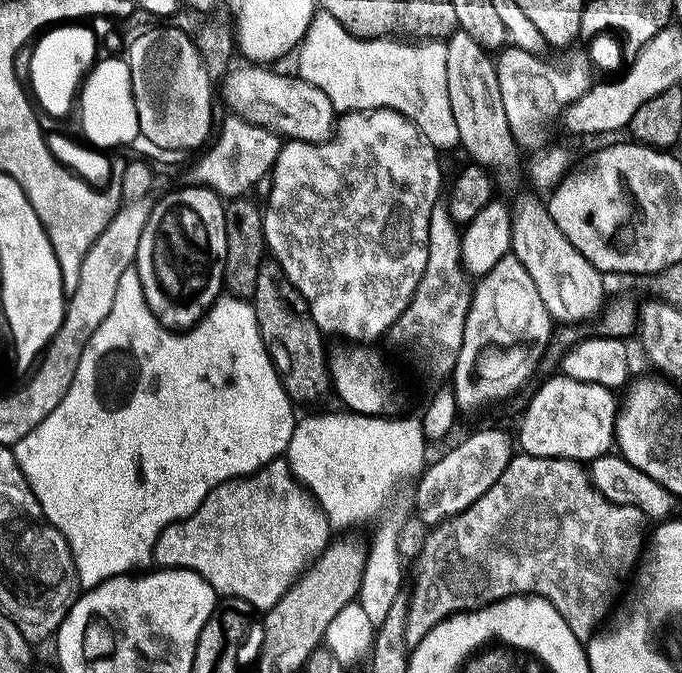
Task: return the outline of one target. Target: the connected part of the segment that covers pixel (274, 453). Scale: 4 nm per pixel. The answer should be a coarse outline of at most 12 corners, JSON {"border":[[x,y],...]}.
{"border":[[133,267],[14,455],[81,589],[153,563],[298,416],[255,307]]}

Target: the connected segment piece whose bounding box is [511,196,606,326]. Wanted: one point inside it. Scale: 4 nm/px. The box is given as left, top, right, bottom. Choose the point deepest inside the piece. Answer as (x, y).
(572, 288)

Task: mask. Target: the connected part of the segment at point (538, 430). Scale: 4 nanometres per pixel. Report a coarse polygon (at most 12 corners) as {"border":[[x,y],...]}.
{"border":[[557,374],[520,424],[525,456],[591,462],[616,442],[618,396]]}

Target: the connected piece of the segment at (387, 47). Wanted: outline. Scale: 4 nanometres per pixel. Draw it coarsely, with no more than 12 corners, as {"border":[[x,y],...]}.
{"border":[[317,11],[299,79],[460,148],[440,42],[357,40]]}

